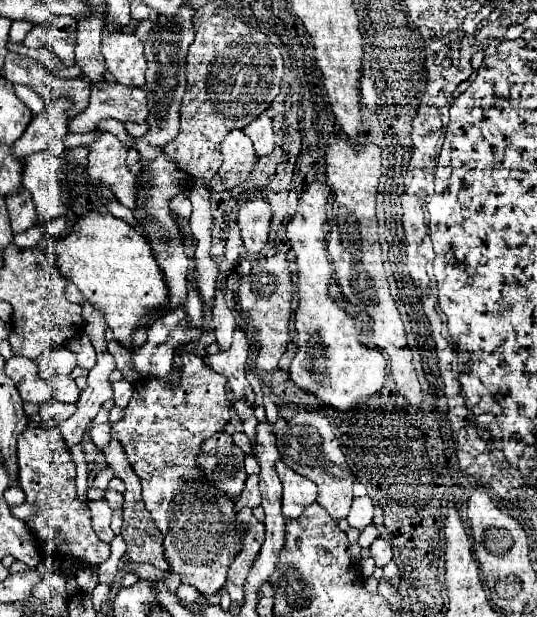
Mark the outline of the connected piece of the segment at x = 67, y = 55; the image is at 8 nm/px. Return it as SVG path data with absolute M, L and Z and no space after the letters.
M71 34L67 40L55 40L51 44L53 52L63 60L65 66L73 66L75 60L73 60L73 50L75 50L75 44L77 44L77 34Z

